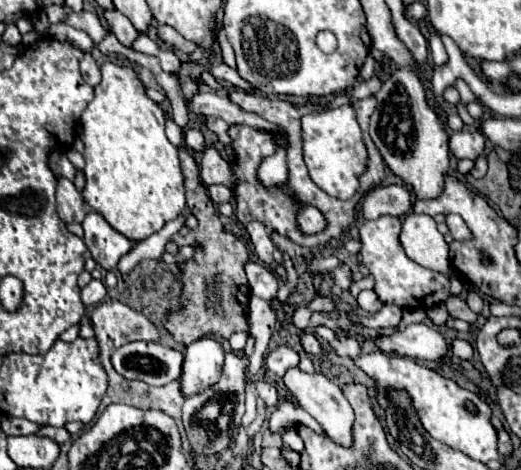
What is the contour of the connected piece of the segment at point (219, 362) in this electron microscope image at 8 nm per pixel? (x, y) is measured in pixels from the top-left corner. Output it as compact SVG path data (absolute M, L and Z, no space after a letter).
M215 336L201 338L183 350L181 394L185 398L199 394L203 386L215 386L223 372L223 348Z

